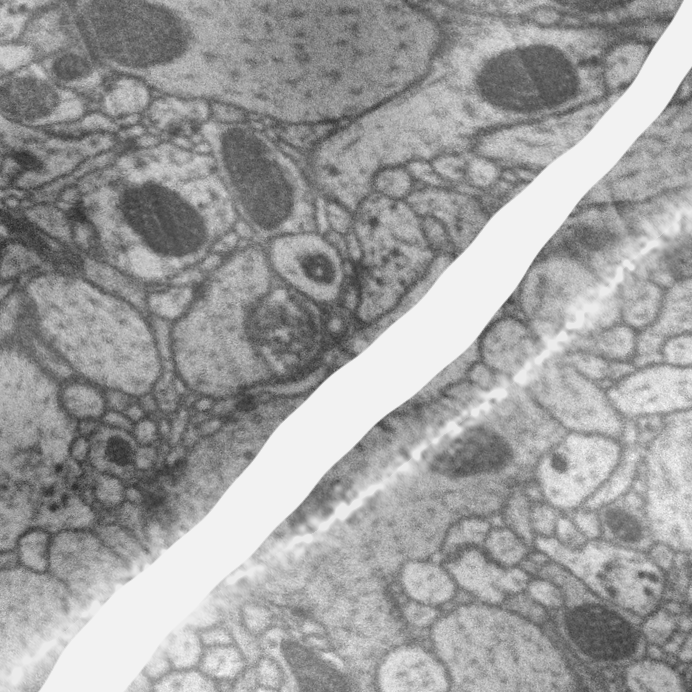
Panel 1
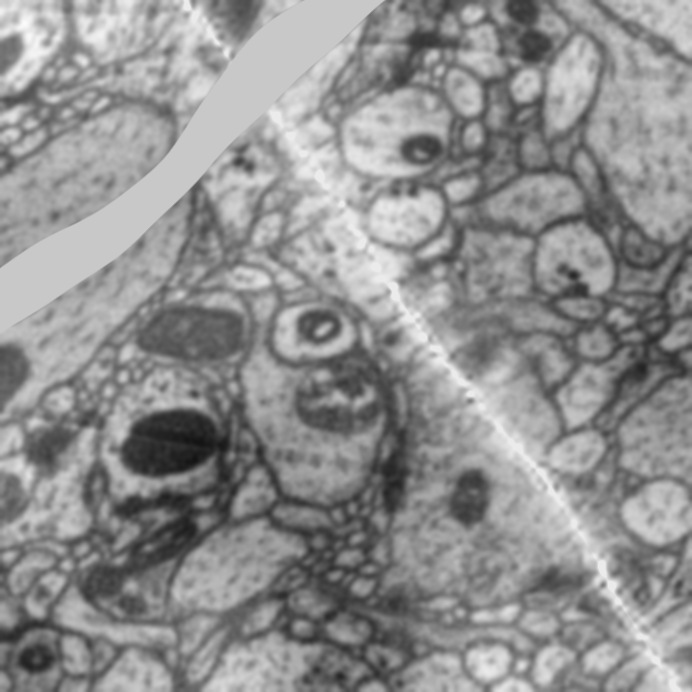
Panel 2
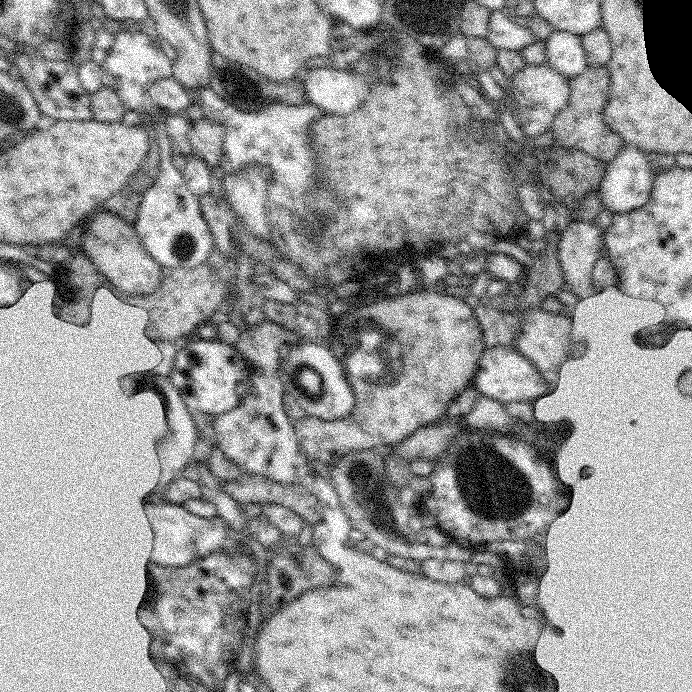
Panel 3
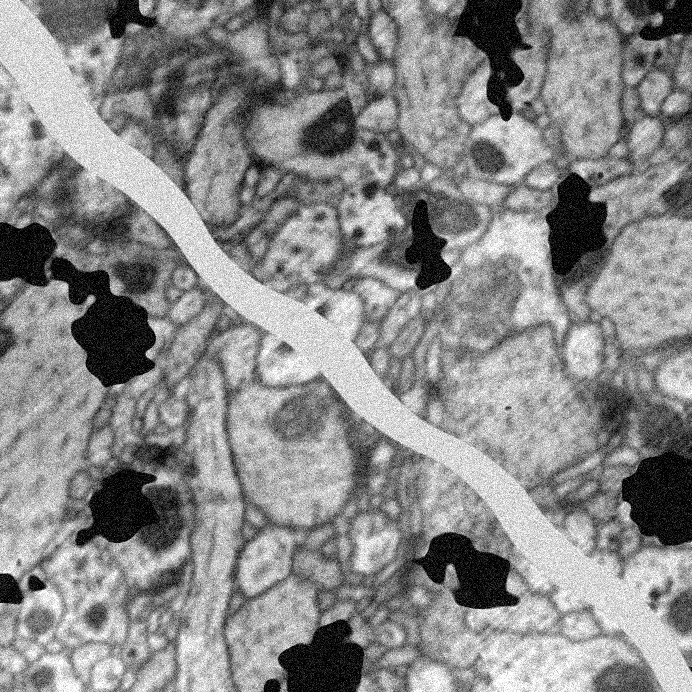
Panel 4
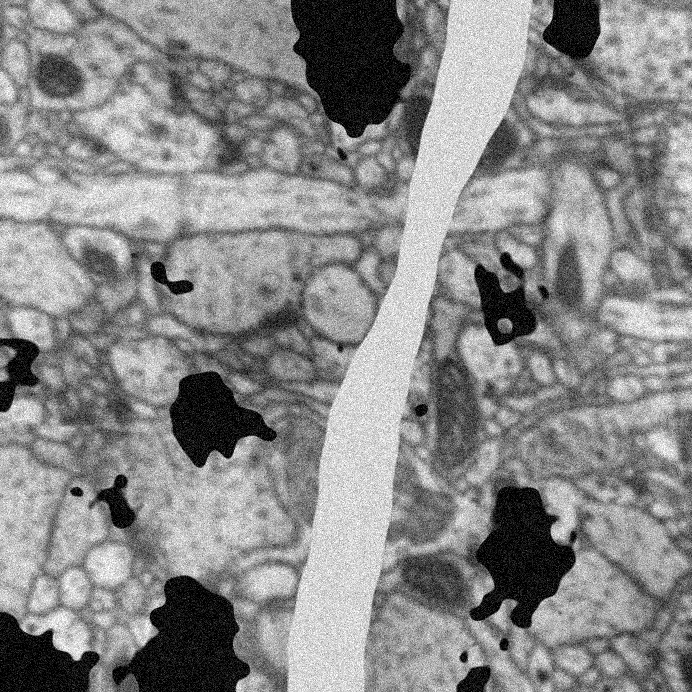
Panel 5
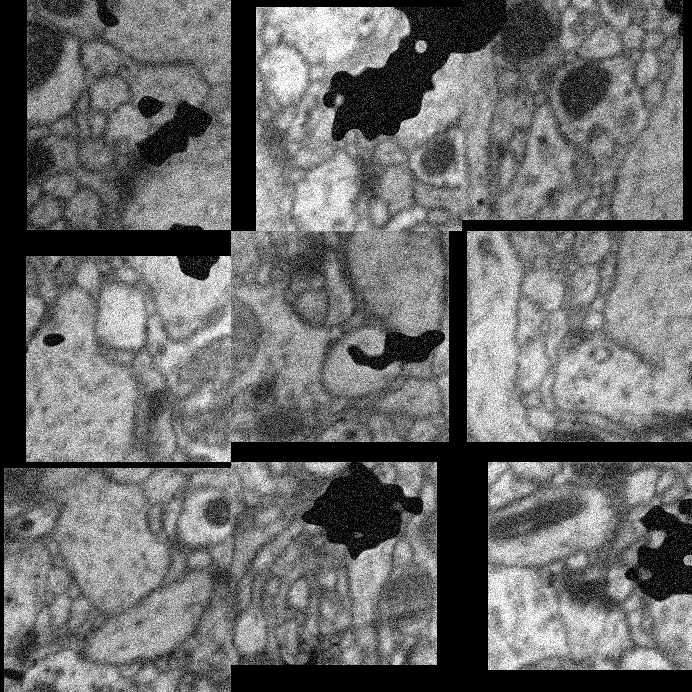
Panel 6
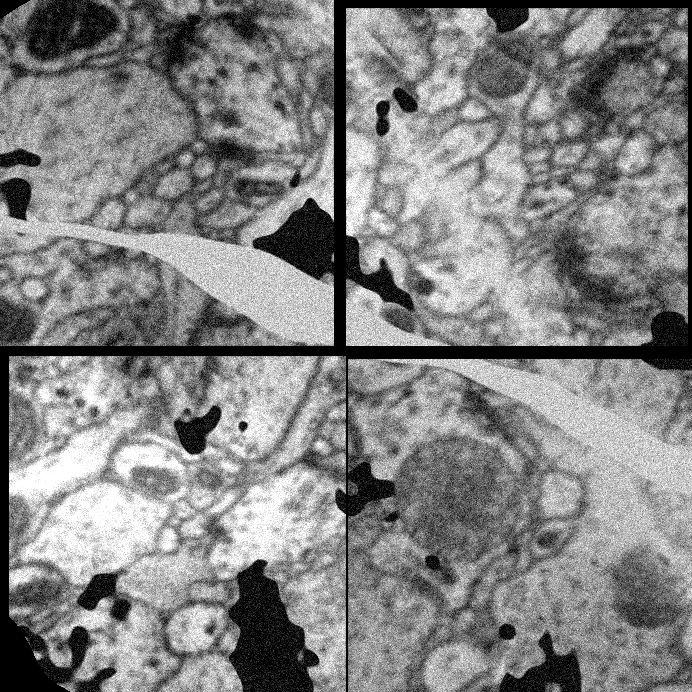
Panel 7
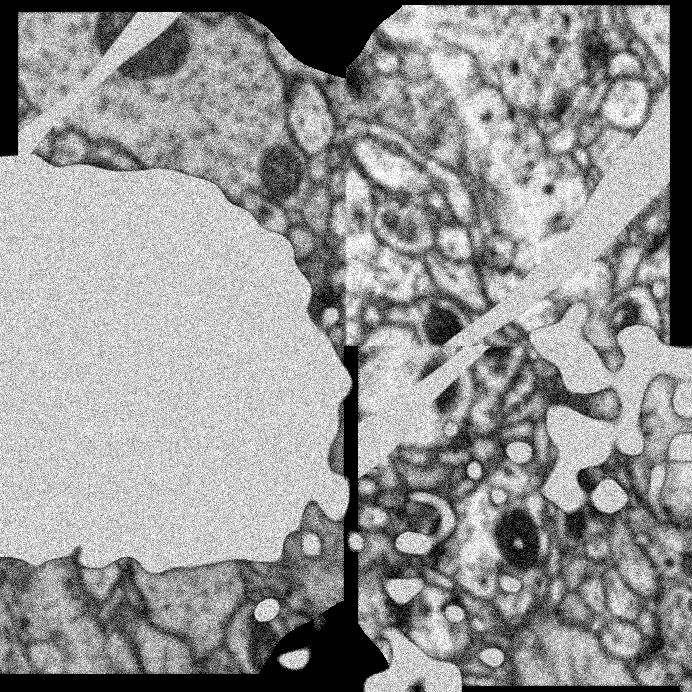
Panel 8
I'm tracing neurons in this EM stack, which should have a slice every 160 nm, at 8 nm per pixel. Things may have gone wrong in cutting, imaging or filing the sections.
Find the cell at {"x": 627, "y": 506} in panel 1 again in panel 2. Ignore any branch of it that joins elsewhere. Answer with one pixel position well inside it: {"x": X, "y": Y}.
{"x": 639, "y": 251}

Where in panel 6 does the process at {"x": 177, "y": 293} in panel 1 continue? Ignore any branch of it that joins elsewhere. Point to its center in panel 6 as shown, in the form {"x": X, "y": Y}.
{"x": 445, "y": 161}

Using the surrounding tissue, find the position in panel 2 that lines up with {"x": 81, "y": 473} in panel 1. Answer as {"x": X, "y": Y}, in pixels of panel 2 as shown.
{"x": 334, "y": 643}

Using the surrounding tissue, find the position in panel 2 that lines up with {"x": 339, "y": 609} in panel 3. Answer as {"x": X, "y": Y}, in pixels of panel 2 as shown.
{"x": 152, "y": 255}

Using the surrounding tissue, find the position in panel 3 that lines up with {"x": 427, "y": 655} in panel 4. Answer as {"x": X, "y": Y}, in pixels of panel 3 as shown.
{"x": 591, "y": 203}

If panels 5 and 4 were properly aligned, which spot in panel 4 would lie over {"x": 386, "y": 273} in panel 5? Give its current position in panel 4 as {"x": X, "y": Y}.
{"x": 298, "y": 279}

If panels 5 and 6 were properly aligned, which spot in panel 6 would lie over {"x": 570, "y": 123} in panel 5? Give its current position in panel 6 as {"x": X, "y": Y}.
{"x": 613, "y": 518}

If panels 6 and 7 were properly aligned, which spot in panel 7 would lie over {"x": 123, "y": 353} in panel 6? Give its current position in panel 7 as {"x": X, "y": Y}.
{"x": 491, "y": 622}

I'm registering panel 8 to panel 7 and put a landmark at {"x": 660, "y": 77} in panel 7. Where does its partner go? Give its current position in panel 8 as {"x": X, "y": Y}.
{"x": 396, "y": 73}

